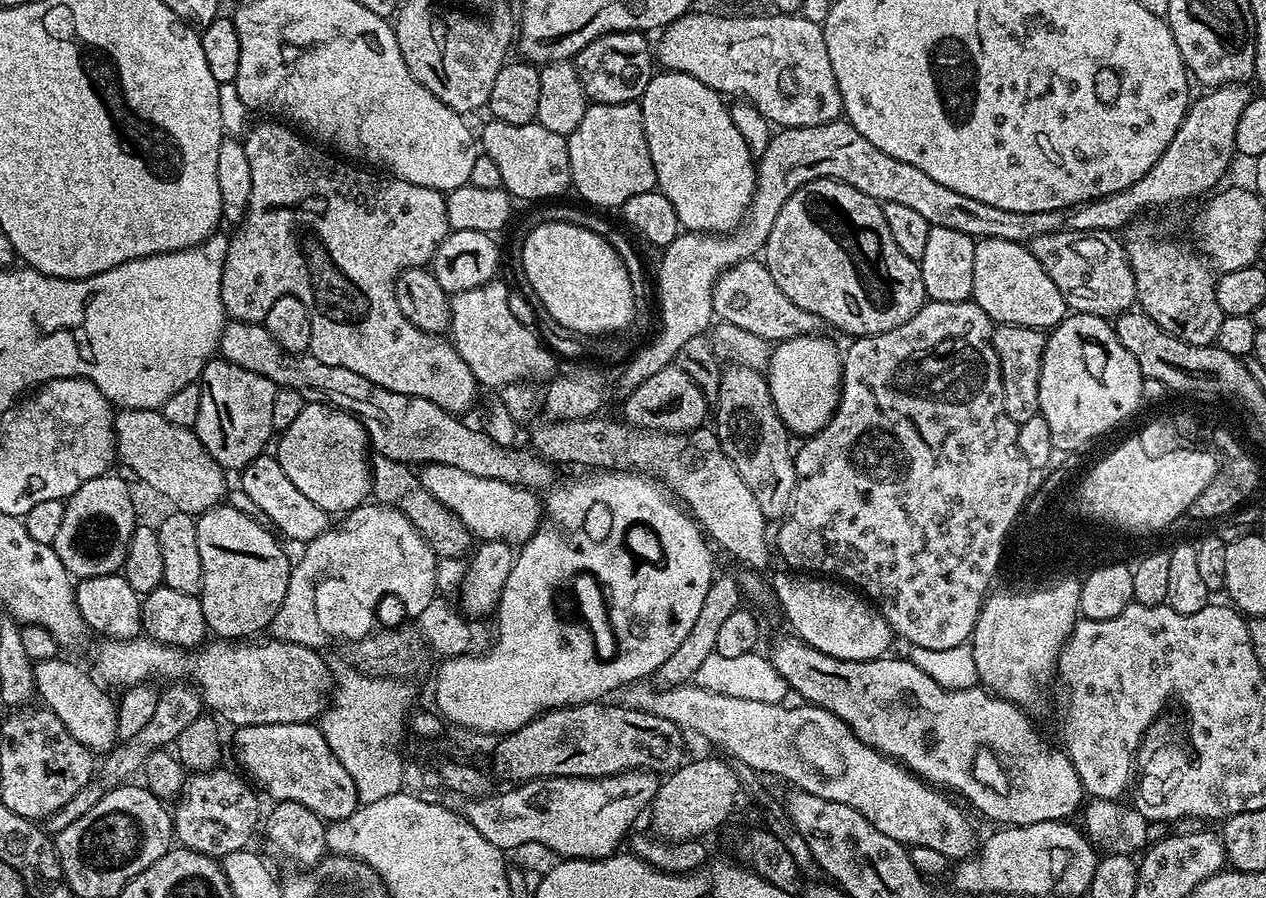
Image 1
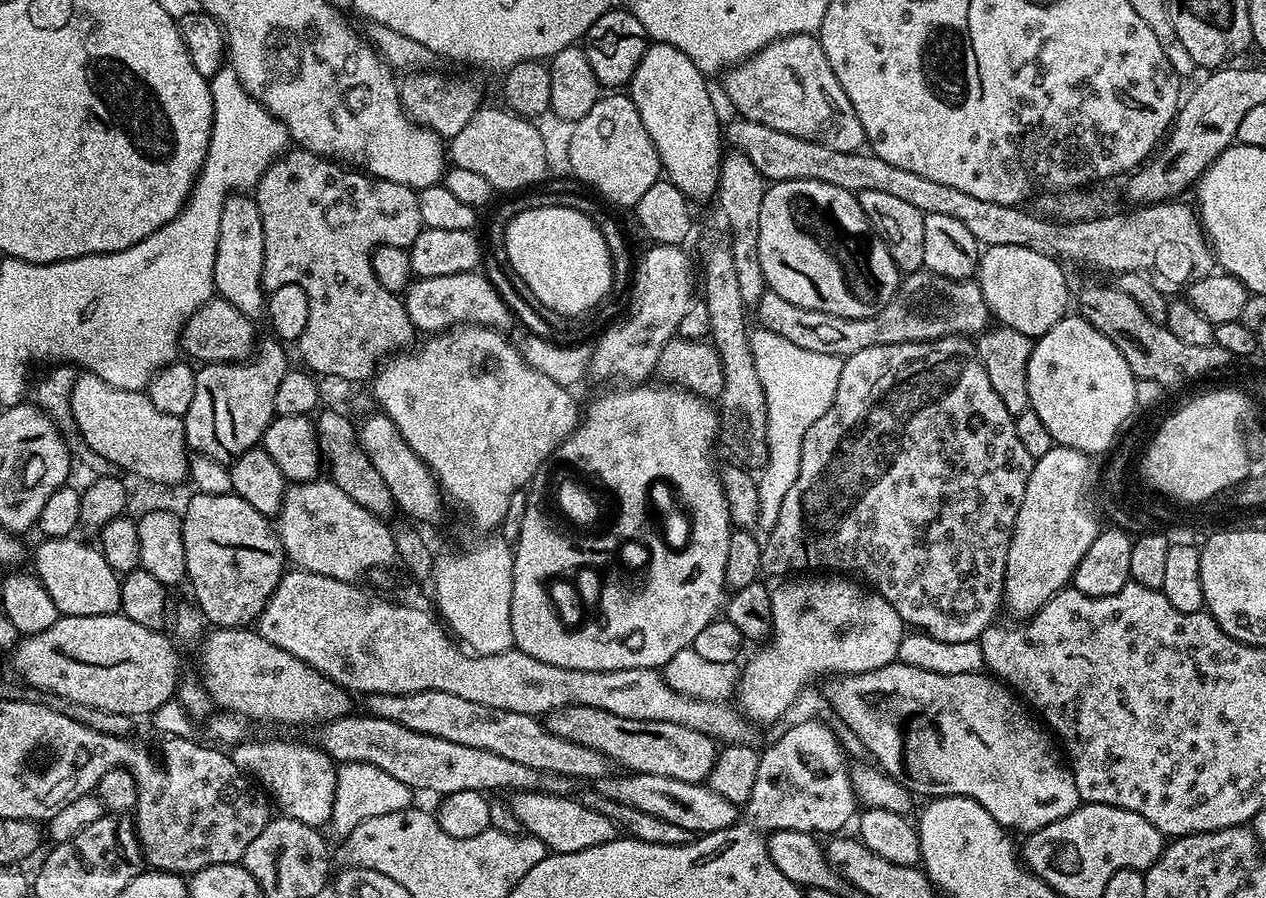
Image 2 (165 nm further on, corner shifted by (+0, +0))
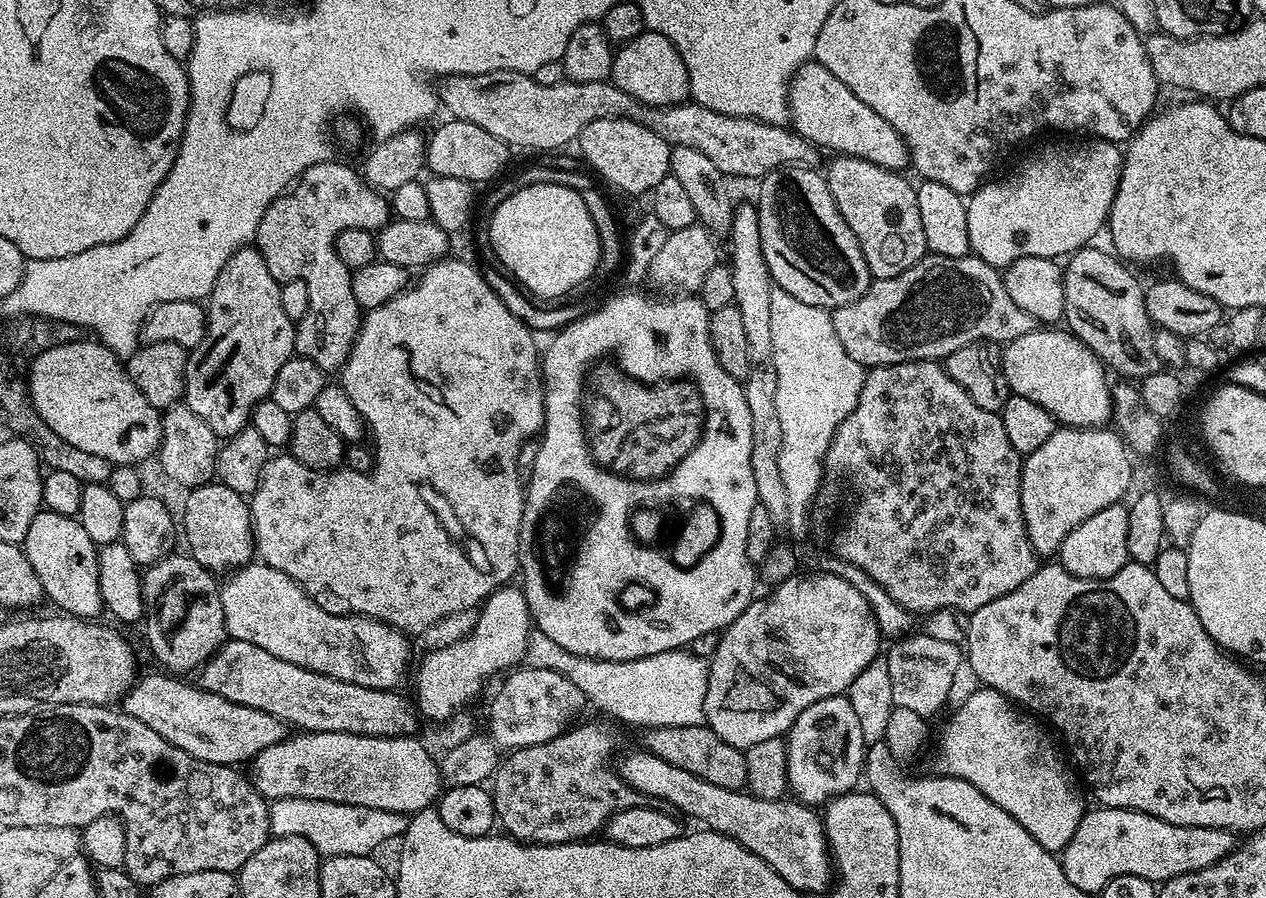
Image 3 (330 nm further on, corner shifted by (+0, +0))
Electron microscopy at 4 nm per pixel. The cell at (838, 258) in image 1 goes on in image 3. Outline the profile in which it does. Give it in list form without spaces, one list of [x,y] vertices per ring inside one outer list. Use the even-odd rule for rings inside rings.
[[[789,166],[775,168],[762,177],[759,181],[760,200],[758,199],[760,237],[762,254],[766,258],[773,285],[786,290],[786,294],[794,294],[798,302],[831,310],[862,298],[862,294],[866,294],[872,285],[873,278],[866,266],[862,246],[858,246],[858,238],[854,238],[854,230],[846,226],[830,194],[827,179],[821,173],[819,176],[816,170],[812,166]]]

